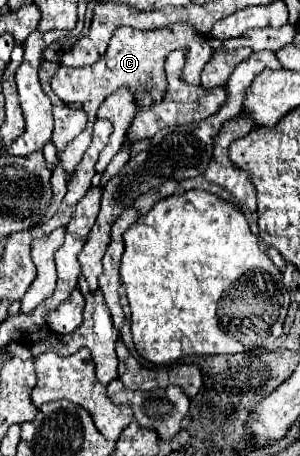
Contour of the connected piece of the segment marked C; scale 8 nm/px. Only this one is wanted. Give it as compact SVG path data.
M167 26L165 30L133 30L133 28L119 28L111 42L107 52L99 58L99 62L91 64L91 66L83 66L83 68L65 68L59 66L59 70L55 72L55 76L51 79L51 89L61 100L77 100L81 102L83 110L89 114L89 122L87 128L71 142L67 144L67 148L63 152L57 154L57 162L55 166L61 164L61 168L67 172L67 176L75 174L75 168L79 164L79 160L83 158L85 150L89 148L91 142L91 134L93 134L93 122L95 122L95 112L101 106L101 102L113 94L117 88L127 86L129 92L135 96L135 104L137 106L153 106L159 104L163 100L163 94L167 92L167 76L165 76L165 58L169 52L177 50L177 48L187 48L191 52L197 50L197 68L203 70L203 64L209 62L211 58L211 48L207 46L207 42L203 42L195 30L191 30L191 26Z

